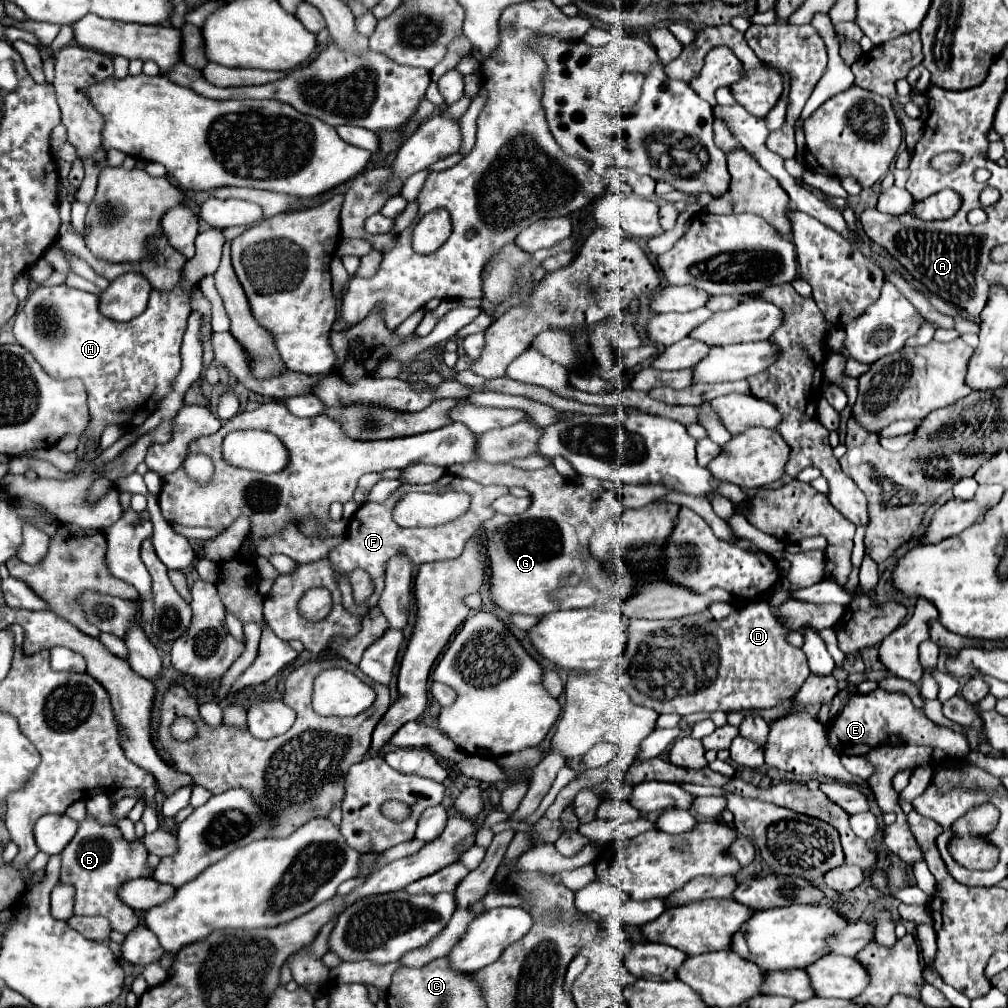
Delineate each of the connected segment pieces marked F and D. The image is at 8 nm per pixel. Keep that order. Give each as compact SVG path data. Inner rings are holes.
M443 475L439 481L435 483L429 483L429 485L403 485L399 487L385 503L363 503L357 513L353 515L353 519L349 519L349 527L347 527L347 533L345 533L345 539L333 547L327 555L327 559L331 561L333 565L333 571L337 575L337 585L339 585L339 591L343 595L343 605L345 609L349 609L349 613L353 613L355 617L363 617L365 615L365 605L357 607L353 603L353 595L351 595L351 585L349 585L349 579L347 579L347 573L351 573L353 569L361 567L365 569L373 583L375 583L375 593L367 599L367 607L375 607L377 601L379 601L379 595L383 591L383 581L385 581L385 569L387 569L387 561L395 555L405 555L411 559L411 563L415 567L427 563L427 561L445 561L445 559L455 559L463 553L463 547L465 543L475 535L477 531L477 525L487 521L489 517L493 517L493 509L491 509L491 503L505 495L509 489L507 487L485 487L481 483L475 483L471 479L461 479L461 477L455 477L455 475ZM411 491L429 491L429 493L445 493L445 491L459 491L459 493L469 493L471 495L471 507L465 515L461 515L459 519L447 523L447 525L441 525L441 527L433 527L433 529L403 529L399 527L395 521L393 521L393 505L397 501L393 499L401 499L405 493L411 493Z
M755 599L745 607L735 609L721 623L709 613L689 615L671 621L643 621L631 619L629 641L625 647L625 663L619 669L619 685L629 693L631 701L649 707L657 713L677 713L681 717L699 711L761 711L795 699L797 691L811 675L805 665L805 653L801 647L789 643L789 627L779 625L771 615L765 601Z

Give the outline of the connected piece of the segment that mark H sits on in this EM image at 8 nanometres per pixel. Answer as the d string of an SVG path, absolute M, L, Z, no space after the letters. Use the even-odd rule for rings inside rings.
M221 229L199 233L195 241L195 255L183 265L181 281L175 285L175 289L153 289L147 309L127 323L103 317L97 309L97 295L87 291L67 285L39 285L29 293L23 309L15 317L13 337L21 347L33 353L37 363L51 377L61 381L77 377L83 381L89 395L91 415L85 433L89 435L87 441L91 445L99 443L99 437L107 425L119 425L125 429L143 425L143 421L149 419L157 409L157 403L171 393L173 381L181 371L181 355L177 361L175 353L179 353L181 339L187 329L187 317L191 313L191 289L205 273L217 269L221 249ZM175 363L179 363L179 369Z

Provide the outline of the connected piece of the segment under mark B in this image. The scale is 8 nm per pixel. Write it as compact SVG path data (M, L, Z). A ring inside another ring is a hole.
M89 815L79 823L79 829L77 829L73 841L69 841L69 845L61 851L61 881L75 885L75 891L77 891L75 915L103 915L111 921L111 927L123 935L131 933L139 925L139 919L131 907L117 901L117 889L119 889L119 885L123 885L129 879L151 877L151 873L153 873L153 869L147 867L147 849L139 841L127 841L119 833L117 827L101 825L95 817L89 817Z

